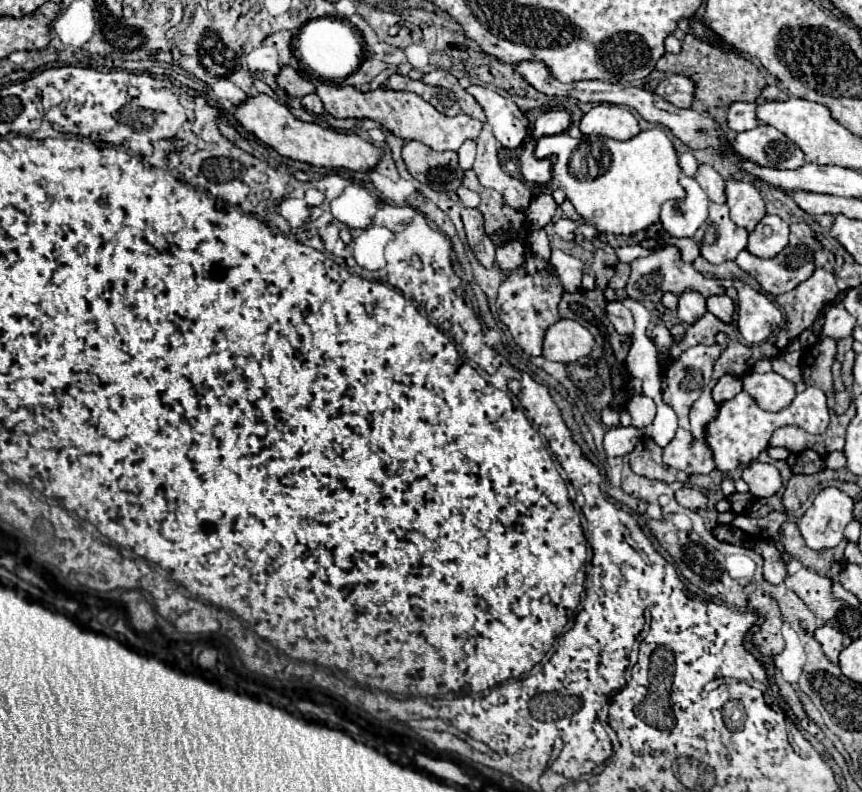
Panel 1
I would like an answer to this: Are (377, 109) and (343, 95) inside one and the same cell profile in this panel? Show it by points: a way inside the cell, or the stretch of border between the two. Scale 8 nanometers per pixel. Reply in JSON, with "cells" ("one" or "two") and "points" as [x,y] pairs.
{"cells":"one","points":[[362,103]]}

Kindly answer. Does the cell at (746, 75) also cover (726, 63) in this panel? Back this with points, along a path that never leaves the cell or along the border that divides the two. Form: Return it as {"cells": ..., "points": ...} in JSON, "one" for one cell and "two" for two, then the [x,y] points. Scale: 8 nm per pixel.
{"cells":"one","points":[[736,72]]}

